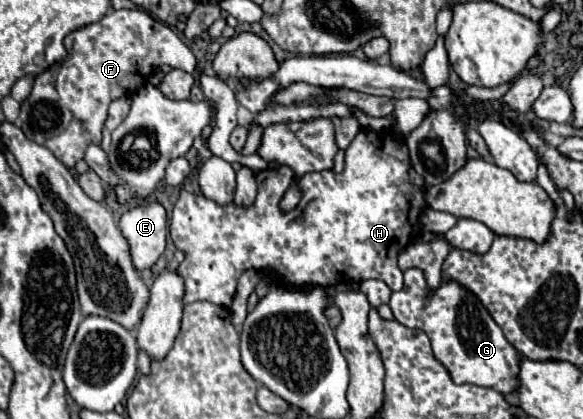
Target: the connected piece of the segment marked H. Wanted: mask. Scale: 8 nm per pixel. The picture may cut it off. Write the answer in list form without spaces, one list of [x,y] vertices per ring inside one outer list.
[[[361,128],[359,134],[353,138],[353,142],[349,144],[349,148],[345,150],[345,168],[343,172],[333,172],[333,170],[321,170],[317,172],[317,178],[305,178],[303,184],[301,184],[301,202],[289,210],[289,212],[283,212],[279,208],[279,202],[285,194],[285,190],[295,182],[295,172],[289,168],[289,166],[279,166],[279,168],[267,168],[263,172],[259,172],[259,192],[257,192],[257,198],[255,198],[255,204],[251,208],[237,208],[235,204],[227,204],[227,206],[221,206],[221,204],[215,204],[213,200],[207,200],[205,196],[195,196],[195,194],[189,194],[185,190],[181,190],[181,196],[173,208],[173,214],[171,214],[171,240],[175,242],[175,246],[179,250],[183,250],[187,254],[185,262],[179,264],[179,274],[185,278],[185,298],[183,302],[185,304],[191,304],[191,302],[197,302],[197,300],[207,300],[207,302],[213,302],[217,306],[231,306],[233,302],[233,296],[235,296],[235,288],[237,288],[237,280],[239,276],[243,274],[243,270],[249,270],[249,268],[255,268],[255,270],[271,270],[275,272],[275,276],[279,280],[283,280],[285,284],[291,284],[291,286],[297,286],[297,288],[303,288],[303,286],[335,286],[335,284],[343,284],[343,282],[361,282],[361,280],[369,280],[369,278],[377,278],[377,280],[383,280],[387,282],[387,286],[391,290],[399,290],[403,288],[403,272],[399,270],[397,266],[397,256],[401,252],[403,246],[407,246],[409,242],[413,242],[421,230],[419,226],[419,214],[423,212],[425,208],[425,182],[423,178],[413,170],[411,166],[411,160],[409,160],[409,150],[407,150],[407,144],[405,140],[401,140],[393,130],[369,130],[369,128]]]

